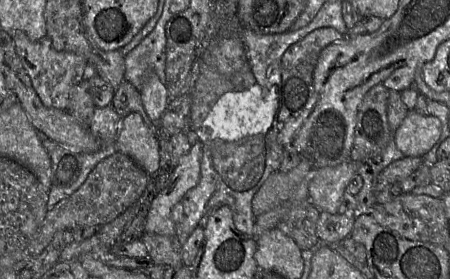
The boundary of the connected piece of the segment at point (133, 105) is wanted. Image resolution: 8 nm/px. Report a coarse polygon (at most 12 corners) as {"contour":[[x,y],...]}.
{"contour":[[123,80],[115,89],[112,106],[122,118],[138,113],[157,136],[158,124],[149,119],[140,91]]}

